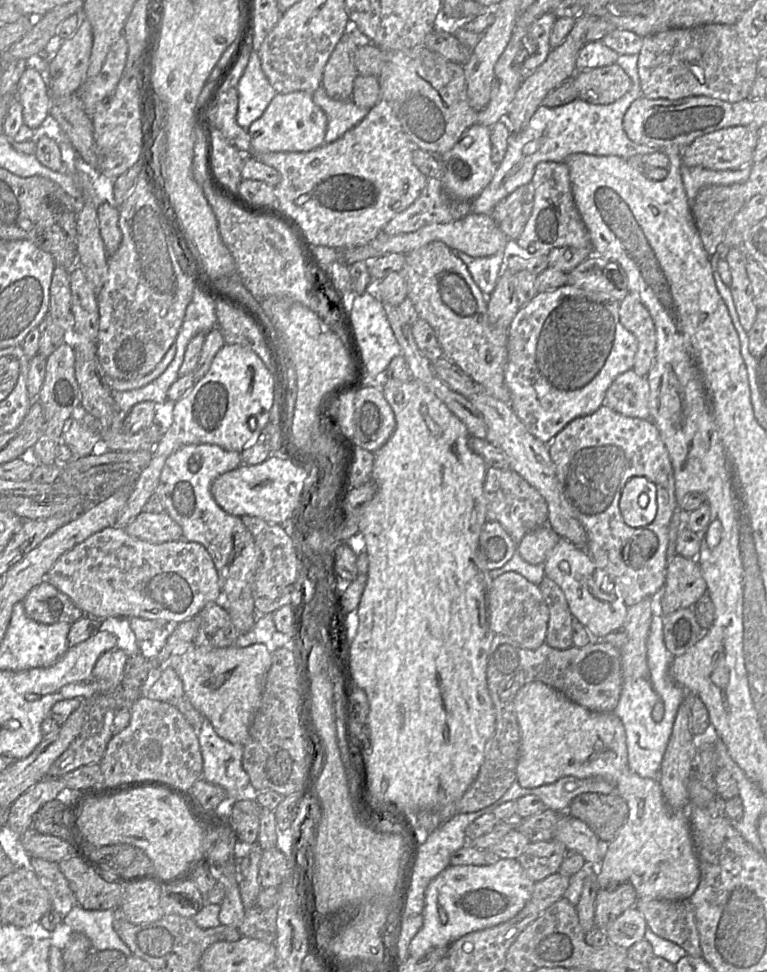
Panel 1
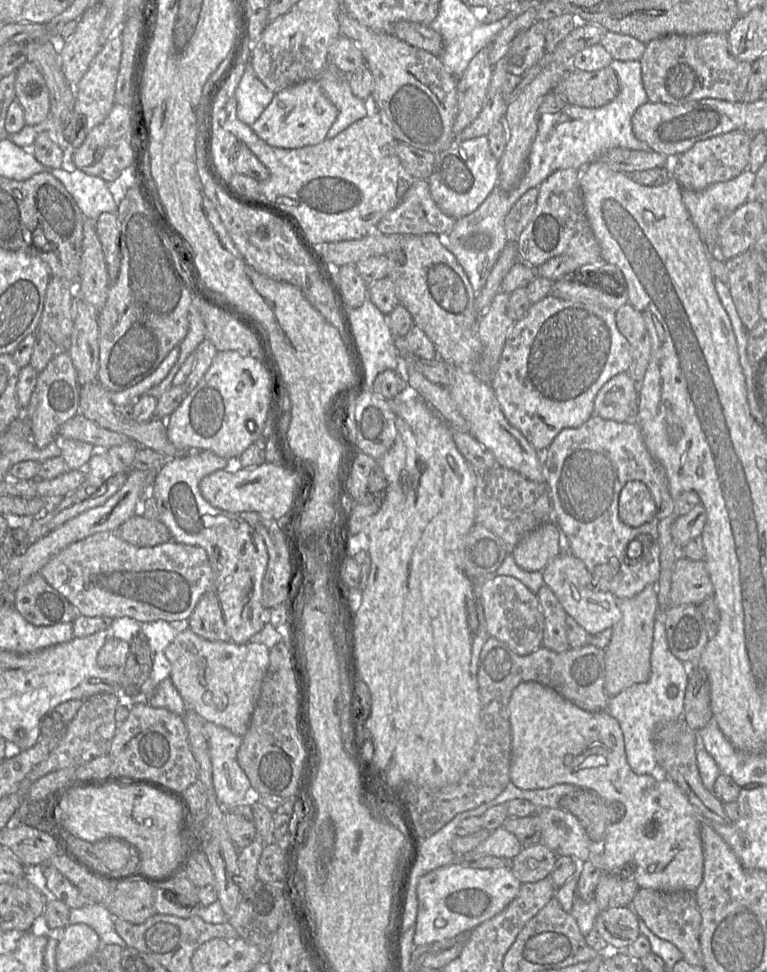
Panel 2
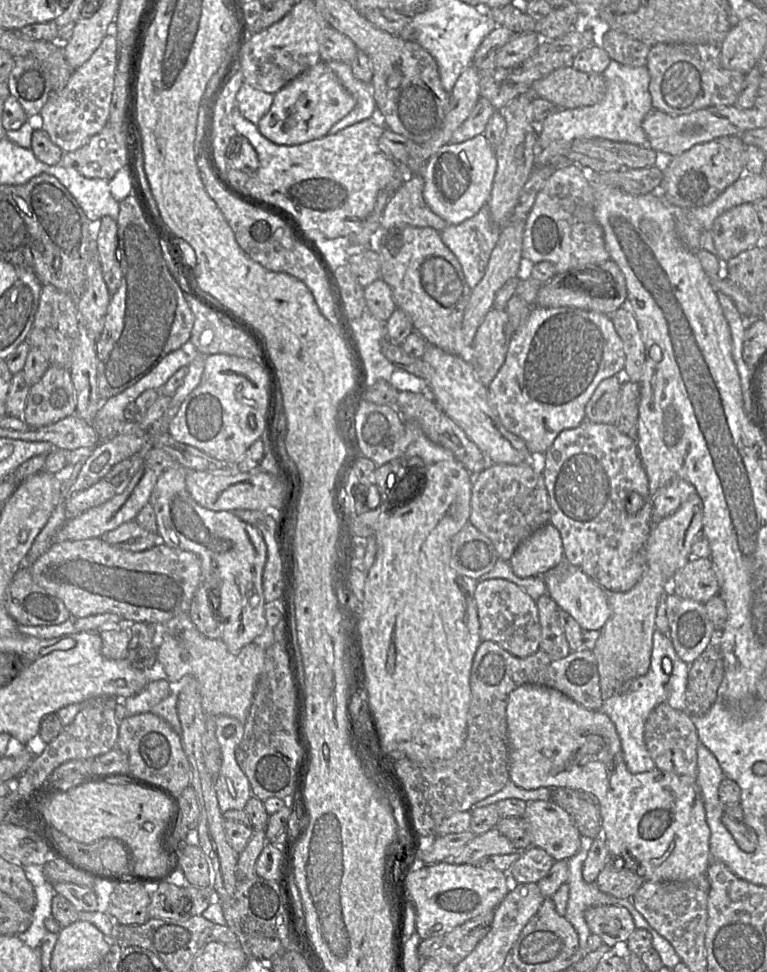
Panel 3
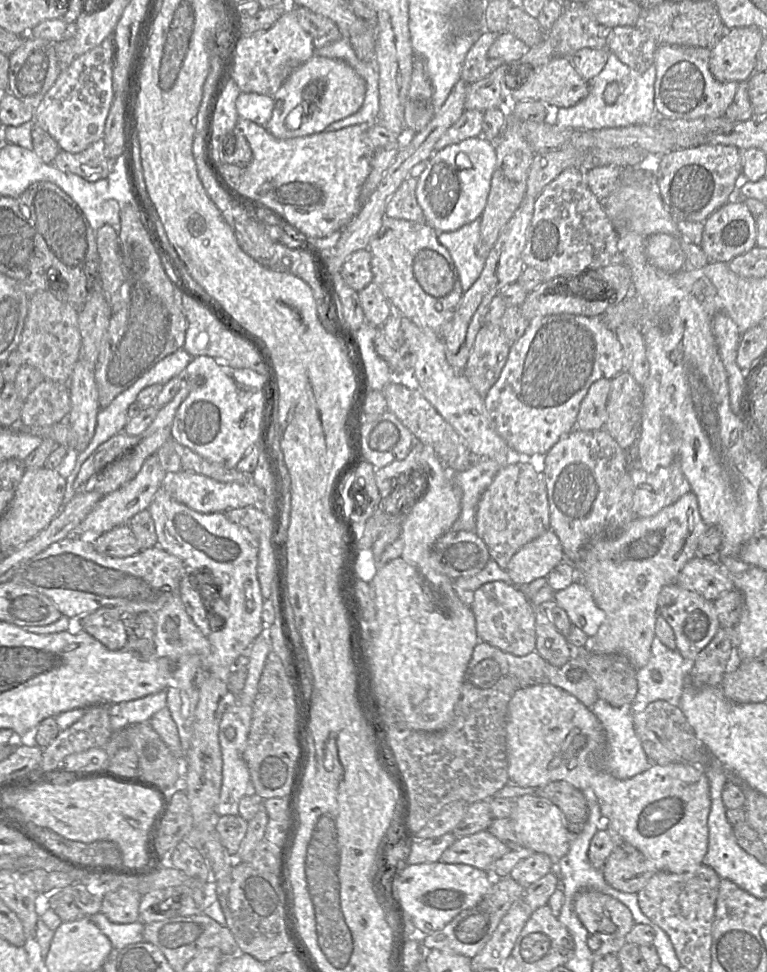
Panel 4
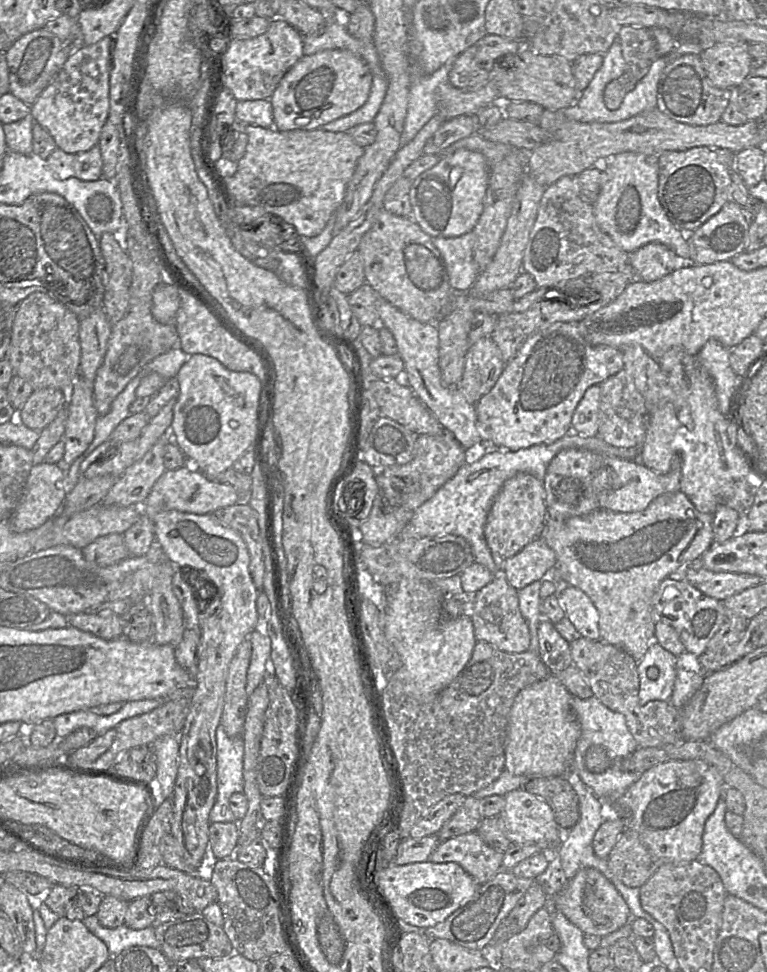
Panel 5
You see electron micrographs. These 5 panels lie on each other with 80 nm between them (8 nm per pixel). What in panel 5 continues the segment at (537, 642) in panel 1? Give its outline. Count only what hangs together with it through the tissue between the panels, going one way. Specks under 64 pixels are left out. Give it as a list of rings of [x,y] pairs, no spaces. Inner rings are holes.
[[[503,573],[496,574],[493,581],[472,596],[470,618],[477,641],[485,641],[508,653],[523,653],[529,650],[530,631],[519,608],[518,590],[508,583]]]

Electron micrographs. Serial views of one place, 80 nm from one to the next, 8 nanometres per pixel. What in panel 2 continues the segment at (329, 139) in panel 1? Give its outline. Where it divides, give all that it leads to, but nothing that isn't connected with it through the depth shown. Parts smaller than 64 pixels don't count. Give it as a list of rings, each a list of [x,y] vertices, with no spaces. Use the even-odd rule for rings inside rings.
[[[328,62],[317,79],[326,96],[338,109],[337,118],[327,132],[328,139],[368,115],[366,101],[353,94],[348,75],[343,74],[334,64]]]

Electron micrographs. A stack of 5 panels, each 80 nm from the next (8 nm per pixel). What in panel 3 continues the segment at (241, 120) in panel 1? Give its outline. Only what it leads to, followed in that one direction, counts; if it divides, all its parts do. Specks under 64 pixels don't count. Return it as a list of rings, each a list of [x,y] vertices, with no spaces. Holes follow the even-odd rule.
[[[244,82],[236,95],[236,107],[245,119],[257,125],[269,111],[273,98],[274,94],[258,90]]]

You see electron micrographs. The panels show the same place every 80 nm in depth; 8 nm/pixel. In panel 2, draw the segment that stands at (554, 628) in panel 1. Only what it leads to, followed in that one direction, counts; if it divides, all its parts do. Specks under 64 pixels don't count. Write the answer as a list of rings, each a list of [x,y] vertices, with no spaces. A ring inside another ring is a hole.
[[[544,584],[537,593],[544,615],[542,646],[557,653],[570,649],[566,631],[567,613],[553,591]]]

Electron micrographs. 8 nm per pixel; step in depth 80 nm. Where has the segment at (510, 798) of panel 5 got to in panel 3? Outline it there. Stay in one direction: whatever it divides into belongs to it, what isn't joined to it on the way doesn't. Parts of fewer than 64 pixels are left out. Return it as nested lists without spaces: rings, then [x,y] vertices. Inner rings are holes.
[[[551,800],[526,801],[523,819],[530,827],[533,845],[544,849],[554,860],[569,859],[581,847],[581,834],[573,824],[569,814]]]

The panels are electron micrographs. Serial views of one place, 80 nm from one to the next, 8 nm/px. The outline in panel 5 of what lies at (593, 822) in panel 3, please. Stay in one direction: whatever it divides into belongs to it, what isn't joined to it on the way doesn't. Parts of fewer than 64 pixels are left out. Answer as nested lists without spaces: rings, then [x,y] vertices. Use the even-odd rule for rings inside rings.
[[[566,776],[534,777],[524,788],[550,805],[561,829],[570,830],[579,821],[579,798]]]

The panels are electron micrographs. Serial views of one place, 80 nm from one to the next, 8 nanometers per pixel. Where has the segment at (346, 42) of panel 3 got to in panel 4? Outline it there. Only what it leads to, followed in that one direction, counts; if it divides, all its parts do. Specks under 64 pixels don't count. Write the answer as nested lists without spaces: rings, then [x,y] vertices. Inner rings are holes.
[[[293,6],[301,27],[311,35],[314,50],[343,37],[337,25],[329,18],[311,11],[305,6]]]

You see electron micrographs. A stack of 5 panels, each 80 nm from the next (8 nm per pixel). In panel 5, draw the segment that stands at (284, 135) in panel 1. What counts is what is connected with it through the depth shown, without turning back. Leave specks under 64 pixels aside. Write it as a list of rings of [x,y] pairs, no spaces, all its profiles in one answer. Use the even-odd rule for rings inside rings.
[[[330,49],[304,55],[284,75],[270,98],[274,128],[279,131],[318,129],[363,106],[371,86],[369,66],[349,50]]]

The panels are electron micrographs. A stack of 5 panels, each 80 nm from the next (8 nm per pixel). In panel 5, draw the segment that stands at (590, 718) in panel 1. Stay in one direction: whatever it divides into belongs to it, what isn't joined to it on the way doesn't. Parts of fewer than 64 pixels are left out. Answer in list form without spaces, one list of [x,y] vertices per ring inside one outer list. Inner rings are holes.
[[[554,676],[521,690],[511,707],[505,745],[505,768],[514,775],[528,777],[565,776],[570,770],[581,727],[571,706],[572,695]],[[671,760],[652,766],[643,772],[641,777],[626,790],[623,796],[616,802],[611,802],[611,805],[616,810],[616,816],[625,821],[626,827],[635,830],[643,844],[662,862],[690,862],[696,860],[702,850],[702,835],[705,822],[715,810],[720,794],[724,792],[724,785],[724,781],[718,771],[702,760]]]

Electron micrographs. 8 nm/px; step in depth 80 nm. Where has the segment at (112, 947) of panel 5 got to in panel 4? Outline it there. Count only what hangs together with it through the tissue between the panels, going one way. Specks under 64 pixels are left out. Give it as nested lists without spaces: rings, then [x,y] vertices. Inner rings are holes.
[[[101,912],[86,917],[107,936],[114,949],[121,950],[128,945],[144,941],[144,925],[141,922],[116,924],[109,921]]]

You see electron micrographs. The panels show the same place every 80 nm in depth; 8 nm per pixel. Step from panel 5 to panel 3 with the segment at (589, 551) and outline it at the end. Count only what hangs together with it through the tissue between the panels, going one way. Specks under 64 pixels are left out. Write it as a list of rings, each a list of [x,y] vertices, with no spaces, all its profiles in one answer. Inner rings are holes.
[[[698,494],[691,495],[681,507],[672,515],[653,523],[646,542],[647,567],[639,582],[627,592],[606,591],[610,617],[600,629],[600,636],[593,648],[599,675],[601,696],[608,699],[617,693],[624,692],[632,680],[645,675],[650,667],[653,647],[653,634],[656,629],[656,611],[660,597],[669,590],[675,572],[681,568],[691,556],[691,547],[694,540],[702,533],[703,502]]]

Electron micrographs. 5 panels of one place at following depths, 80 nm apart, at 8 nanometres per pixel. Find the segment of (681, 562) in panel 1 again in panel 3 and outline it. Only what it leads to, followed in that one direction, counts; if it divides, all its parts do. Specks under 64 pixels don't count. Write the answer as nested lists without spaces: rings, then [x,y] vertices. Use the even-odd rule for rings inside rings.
[[[689,558],[672,577],[669,591],[675,595],[705,603],[719,594],[720,586],[710,558]]]

